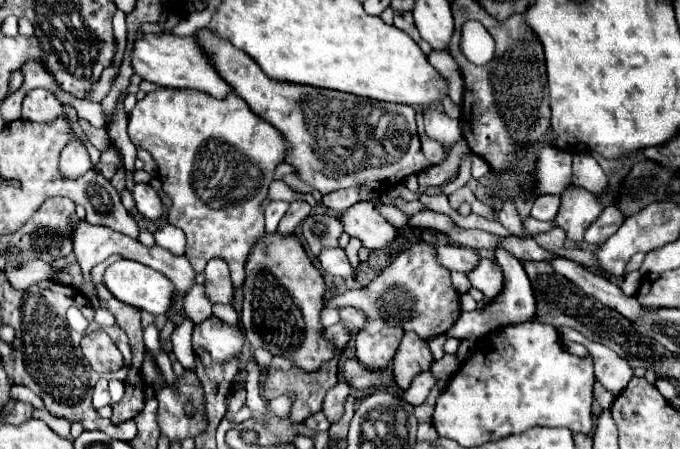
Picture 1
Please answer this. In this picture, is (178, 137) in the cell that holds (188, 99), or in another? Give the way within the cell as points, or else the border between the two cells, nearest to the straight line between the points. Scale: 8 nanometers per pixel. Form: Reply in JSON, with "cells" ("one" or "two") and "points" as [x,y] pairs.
{"cells":"one","points":[[175,129]]}

